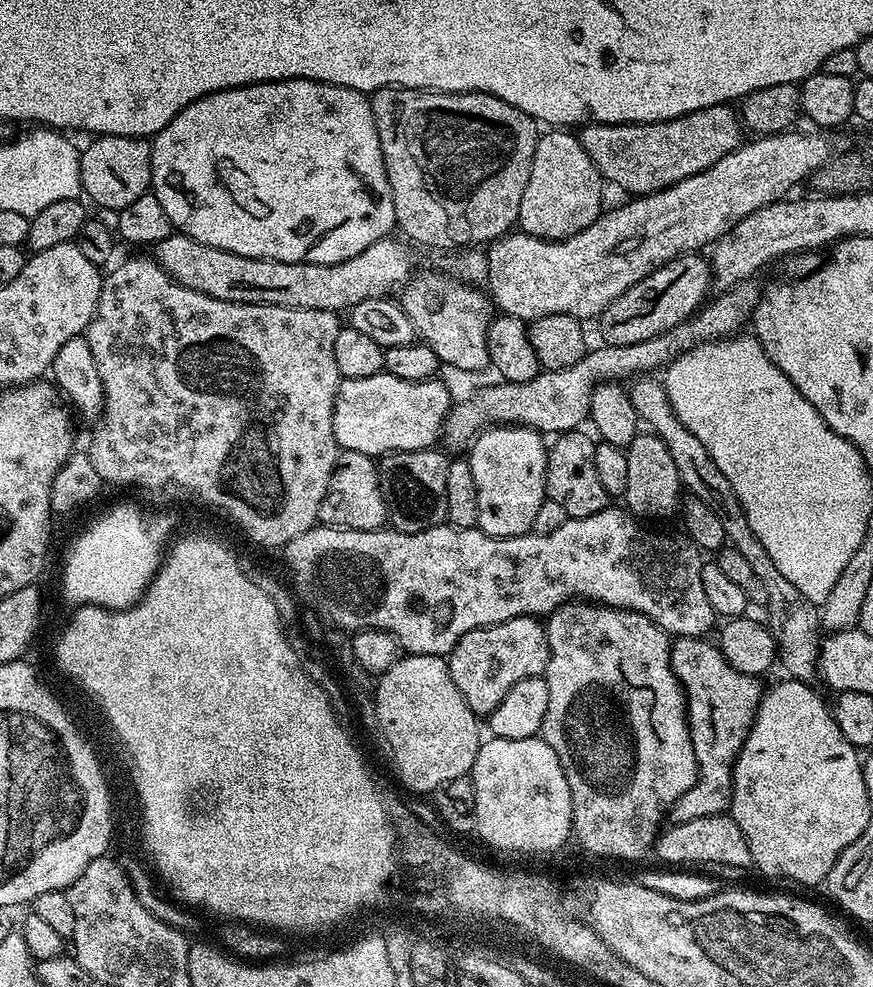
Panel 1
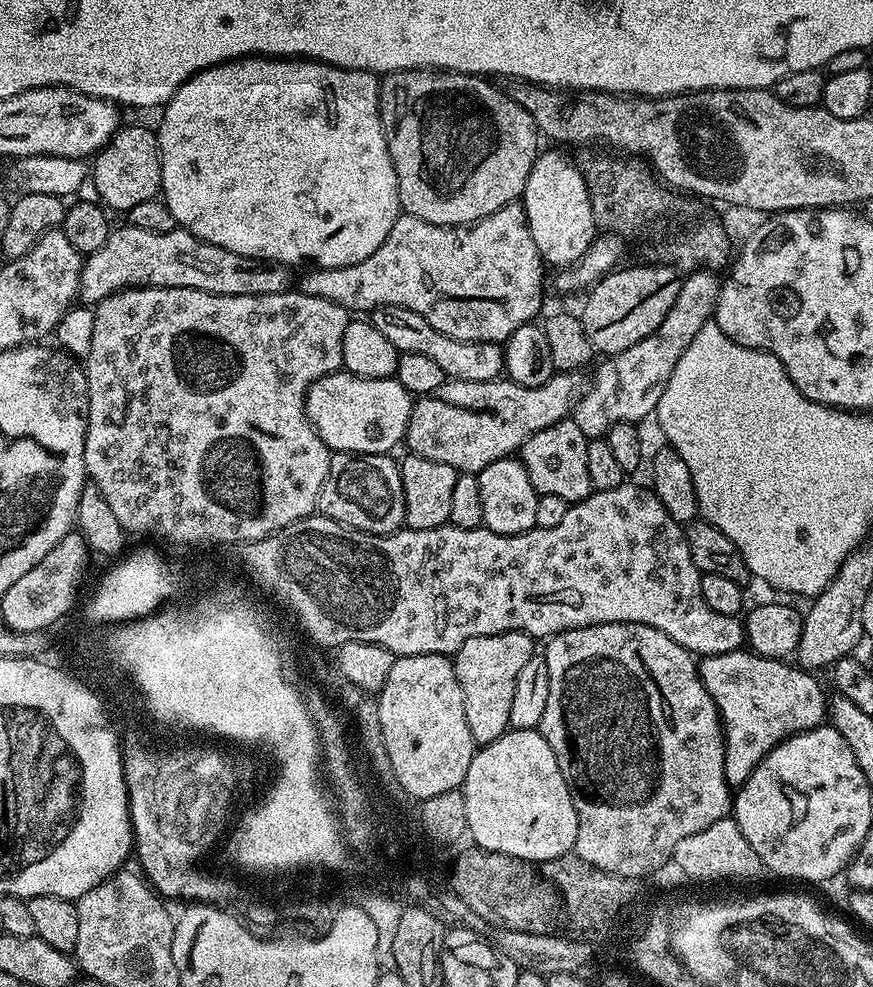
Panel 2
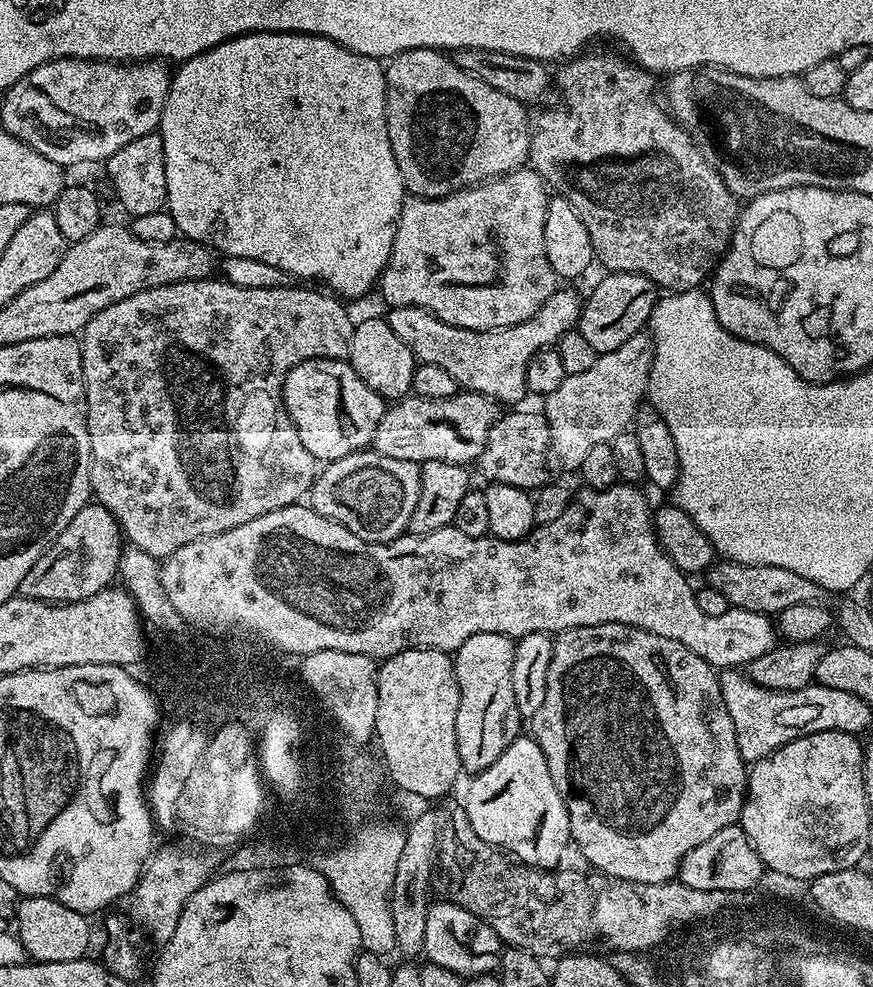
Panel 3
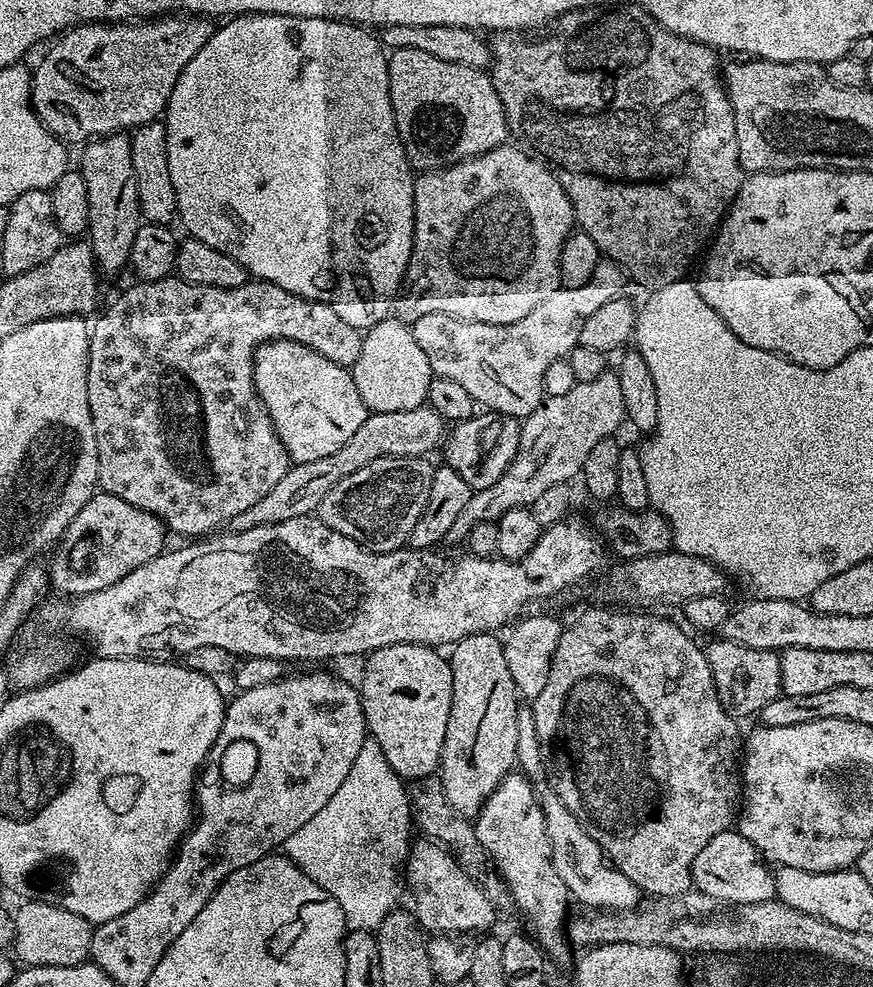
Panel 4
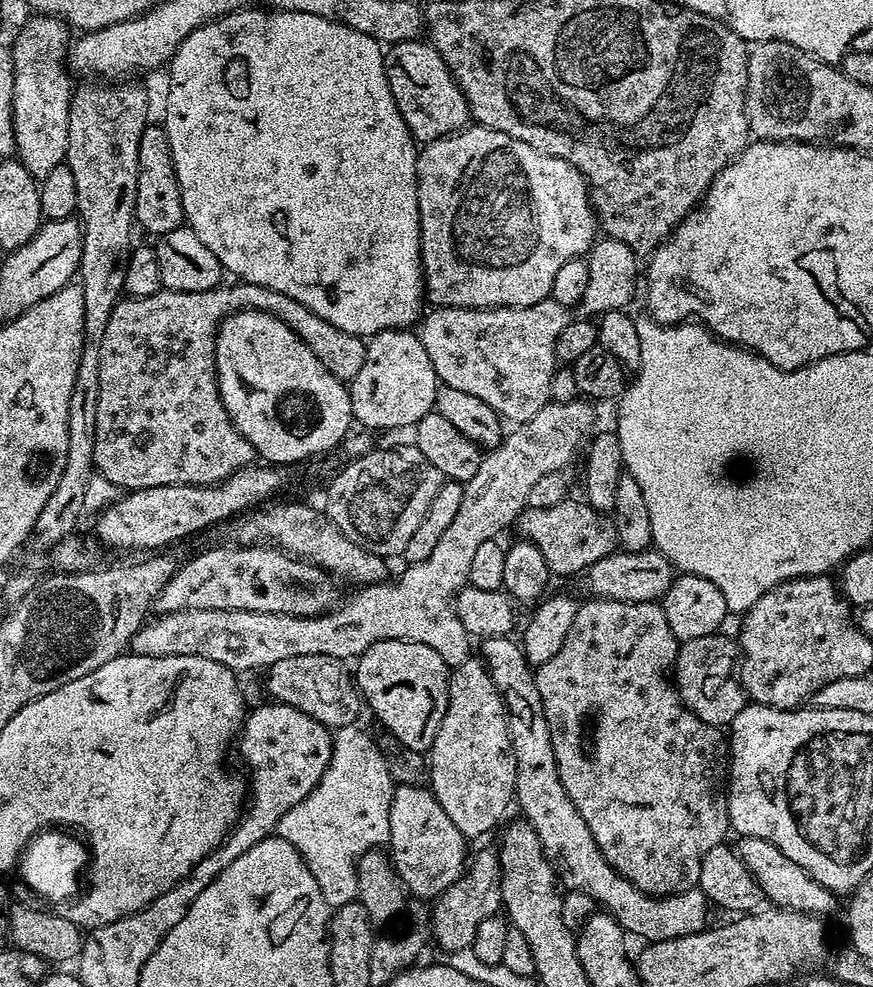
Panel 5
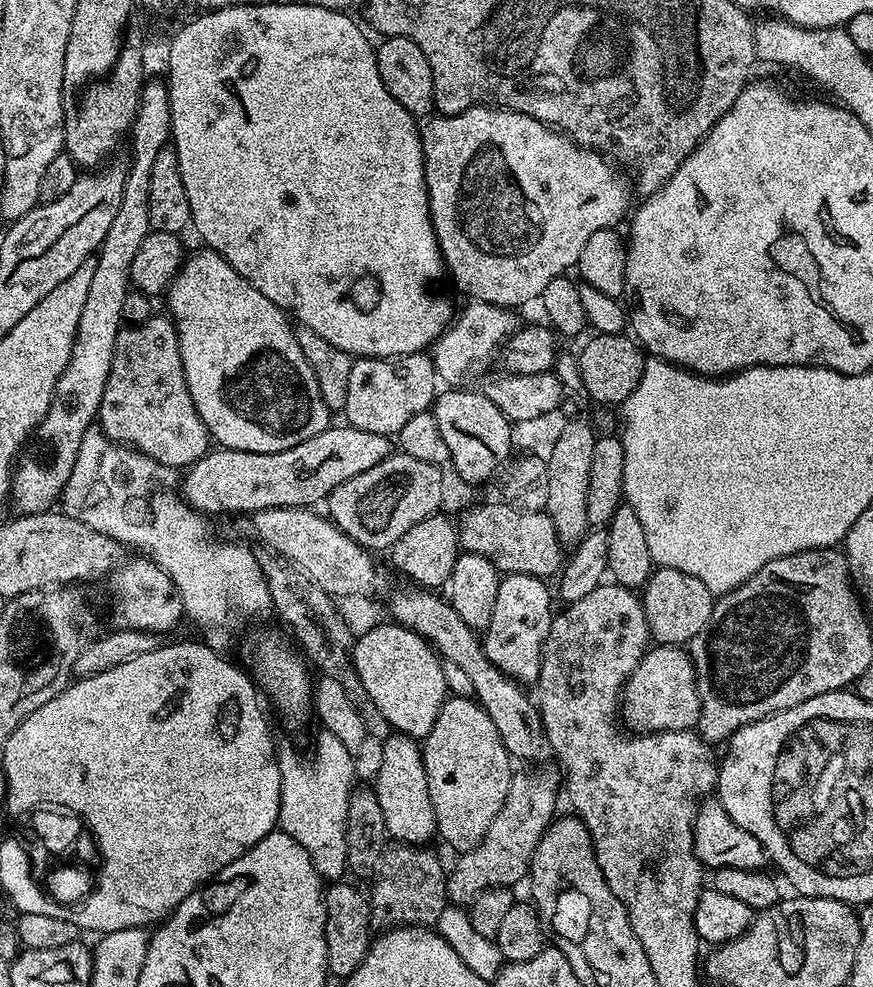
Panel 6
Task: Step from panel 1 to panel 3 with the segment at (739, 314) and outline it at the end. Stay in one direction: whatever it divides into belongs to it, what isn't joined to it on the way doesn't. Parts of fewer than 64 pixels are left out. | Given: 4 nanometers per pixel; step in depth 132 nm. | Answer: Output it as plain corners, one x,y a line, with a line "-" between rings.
457,390
450,398
422,398
409,394
403,400
385,407
382,422
378,422
378,430
374,430
371,447
380,456
386,458
402,458
415,464
434,462
454,462
465,466
479,461
482,450
486,446
486,438
498,419
497,401
477,392

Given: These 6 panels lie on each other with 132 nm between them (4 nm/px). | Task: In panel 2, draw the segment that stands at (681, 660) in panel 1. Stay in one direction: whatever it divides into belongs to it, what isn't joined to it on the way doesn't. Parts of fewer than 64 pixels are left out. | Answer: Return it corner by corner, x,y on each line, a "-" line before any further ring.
741,650
703,657
698,667
710,698
714,698
714,706
720,715
720,725
724,727
724,765
729,785
744,784
758,766
758,762
762,762
762,758
766,758
766,754
770,754
770,750
774,750
782,741
797,736
800,732
821,727
825,723
829,697
824,697
823,688
812,677
815,675
795,663
771,660
758,656
751,650

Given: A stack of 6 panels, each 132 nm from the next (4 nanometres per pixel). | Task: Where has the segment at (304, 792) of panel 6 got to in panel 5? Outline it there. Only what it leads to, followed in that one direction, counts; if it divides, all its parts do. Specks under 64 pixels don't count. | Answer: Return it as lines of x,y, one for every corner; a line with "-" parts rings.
348,725
335,729
332,757
318,786
278,822
276,832
302,854
329,909
341,908
357,899
357,862
367,852
387,845
393,791
394,781
379,743
360,726

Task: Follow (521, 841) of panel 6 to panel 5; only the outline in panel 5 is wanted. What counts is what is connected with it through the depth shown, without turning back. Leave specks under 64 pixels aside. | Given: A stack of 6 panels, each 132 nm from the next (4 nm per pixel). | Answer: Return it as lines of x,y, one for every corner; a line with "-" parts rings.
480,852
471,857
464,873
448,887
442,895
435,897
430,911
431,939
444,947
445,953
471,948
474,934
478,934
478,926
486,922
486,918
497,915
501,911
504,899
500,889
501,857
492,852

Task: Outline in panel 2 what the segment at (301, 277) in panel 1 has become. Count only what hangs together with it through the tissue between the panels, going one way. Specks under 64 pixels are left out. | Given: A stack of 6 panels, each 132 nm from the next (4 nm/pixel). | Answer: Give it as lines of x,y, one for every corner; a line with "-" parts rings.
179,226
172,232
123,227
113,227
106,243
85,259
78,293
85,305
95,306
124,288
189,288
223,296
253,296
287,292
293,287
293,269
289,265
222,250
222,246
200,240

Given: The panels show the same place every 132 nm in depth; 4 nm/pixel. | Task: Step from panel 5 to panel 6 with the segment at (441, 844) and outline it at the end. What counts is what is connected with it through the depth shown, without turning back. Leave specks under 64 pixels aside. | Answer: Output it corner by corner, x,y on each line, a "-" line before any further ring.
393,734
383,744
380,756
384,761
376,772
374,791
378,806
382,806
382,818
386,822
389,837
401,845
427,845
427,840
436,836
436,819
428,797
421,745
413,737
403,734

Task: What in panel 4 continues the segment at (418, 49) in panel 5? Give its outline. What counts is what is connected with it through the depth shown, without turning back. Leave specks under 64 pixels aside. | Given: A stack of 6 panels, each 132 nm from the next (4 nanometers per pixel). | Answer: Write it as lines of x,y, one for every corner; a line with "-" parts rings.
398,48
388,56
388,77
398,134
413,169
433,172
436,168
448,168
494,150
509,139
504,107
487,71
454,62
442,62
442,58
434,58
434,54
426,54
422,50

